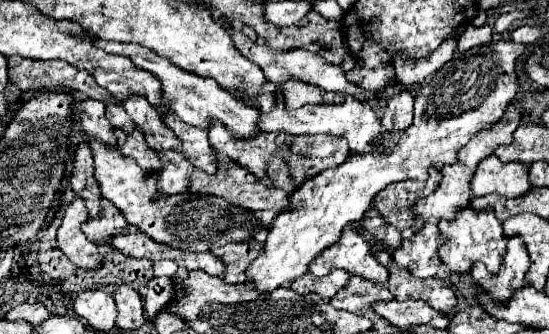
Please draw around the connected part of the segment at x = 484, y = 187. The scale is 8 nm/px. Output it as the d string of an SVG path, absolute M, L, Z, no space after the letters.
M488 156L478 164L478 170L472 178L474 196L498 194L504 198L524 196L530 192L528 182L528 164L520 162L500 162L496 156Z

